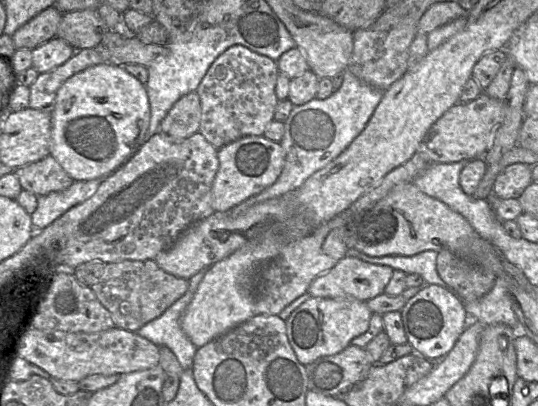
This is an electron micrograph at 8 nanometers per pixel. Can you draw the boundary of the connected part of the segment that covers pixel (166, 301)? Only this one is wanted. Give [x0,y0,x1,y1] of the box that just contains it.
[90,260,188,332]

